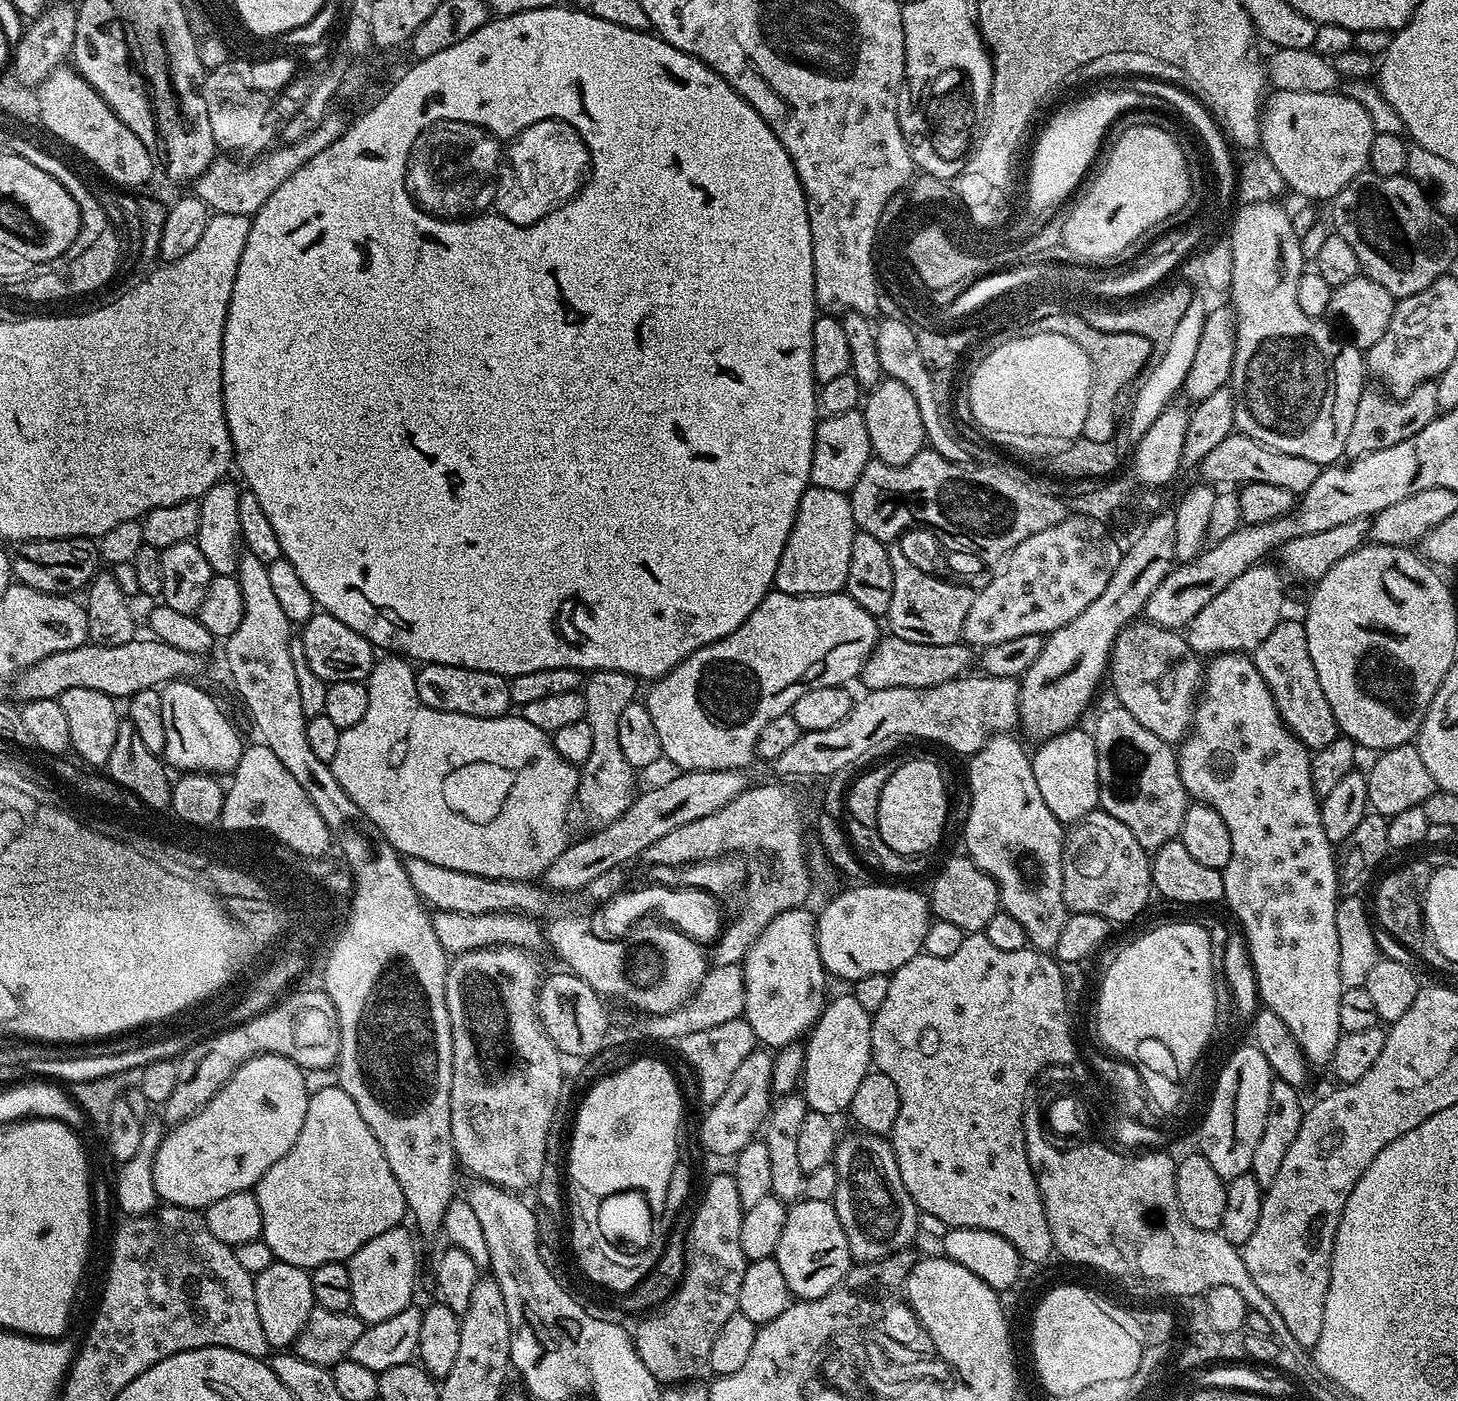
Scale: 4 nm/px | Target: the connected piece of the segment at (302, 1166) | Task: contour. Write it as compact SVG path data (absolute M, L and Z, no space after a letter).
M327 1088L311 1093L306 1106L306 1122L298 1130L294 1146L256 1184L258 1210L262 1214L262 1239L270 1246L273 1257L281 1264L311 1270L323 1264L346 1262L370 1238L386 1234L386 1230L401 1227L406 1220L402 1186L390 1170L390 1162L378 1146L378 1138L370 1134L370 1126L358 1114L354 1098L341 1088Z

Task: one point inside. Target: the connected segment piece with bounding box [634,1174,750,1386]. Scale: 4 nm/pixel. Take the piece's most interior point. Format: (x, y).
(674, 1341)

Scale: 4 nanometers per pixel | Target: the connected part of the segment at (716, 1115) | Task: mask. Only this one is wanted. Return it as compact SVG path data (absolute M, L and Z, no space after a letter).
M754 1050L738 1071L734 1078L730 1078L730 1086L726 1086L726 1094L718 1098L707 1109L704 1121L700 1124L700 1140L708 1152L716 1156L734 1158L751 1140L757 1139L758 1133L763 1129L768 1113L774 1103L772 1091L772 1057L768 1050Z

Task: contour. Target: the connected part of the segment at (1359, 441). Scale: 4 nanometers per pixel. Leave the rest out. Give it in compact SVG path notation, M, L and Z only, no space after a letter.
M1433 381L1416 387L1410 395L1402 400L1389 398L1387 393L1374 390L1372 388L1365 389L1359 398L1353 425L1350 426L1349 437L1346 438L1344 447L1344 456L1347 459L1360 459L1368 453L1397 445L1398 442L1420 433L1439 415L1437 386Z

